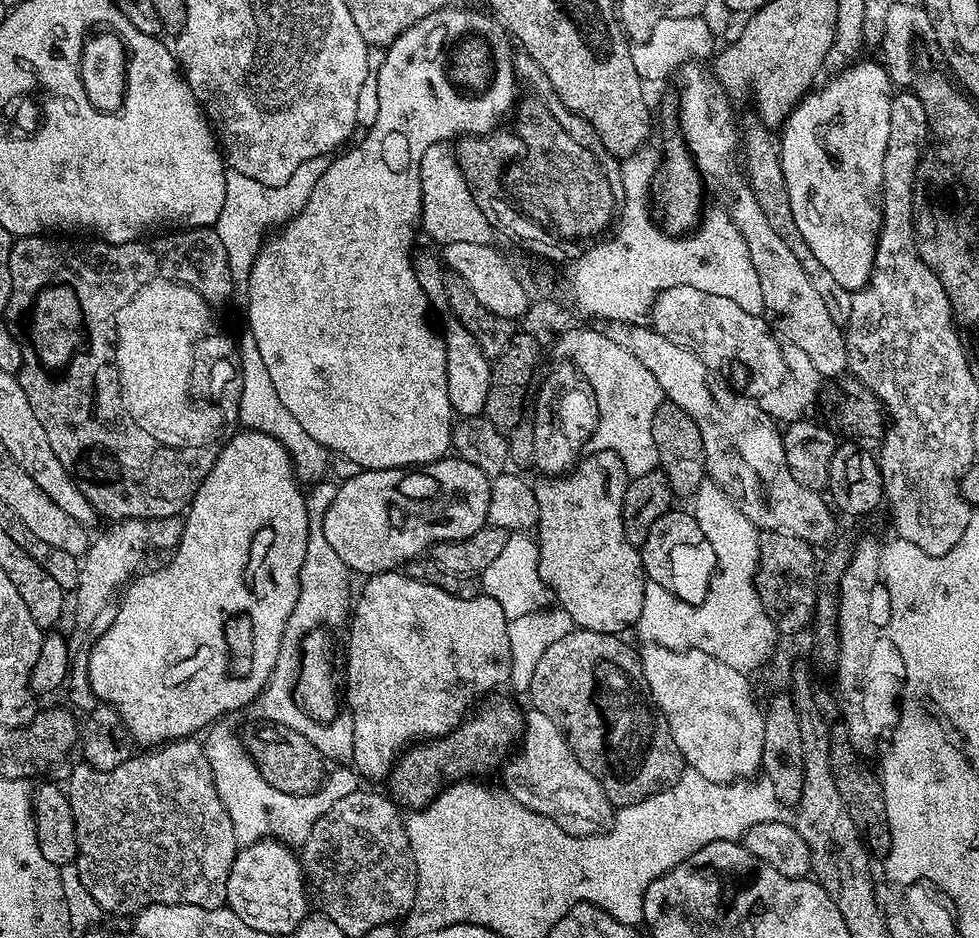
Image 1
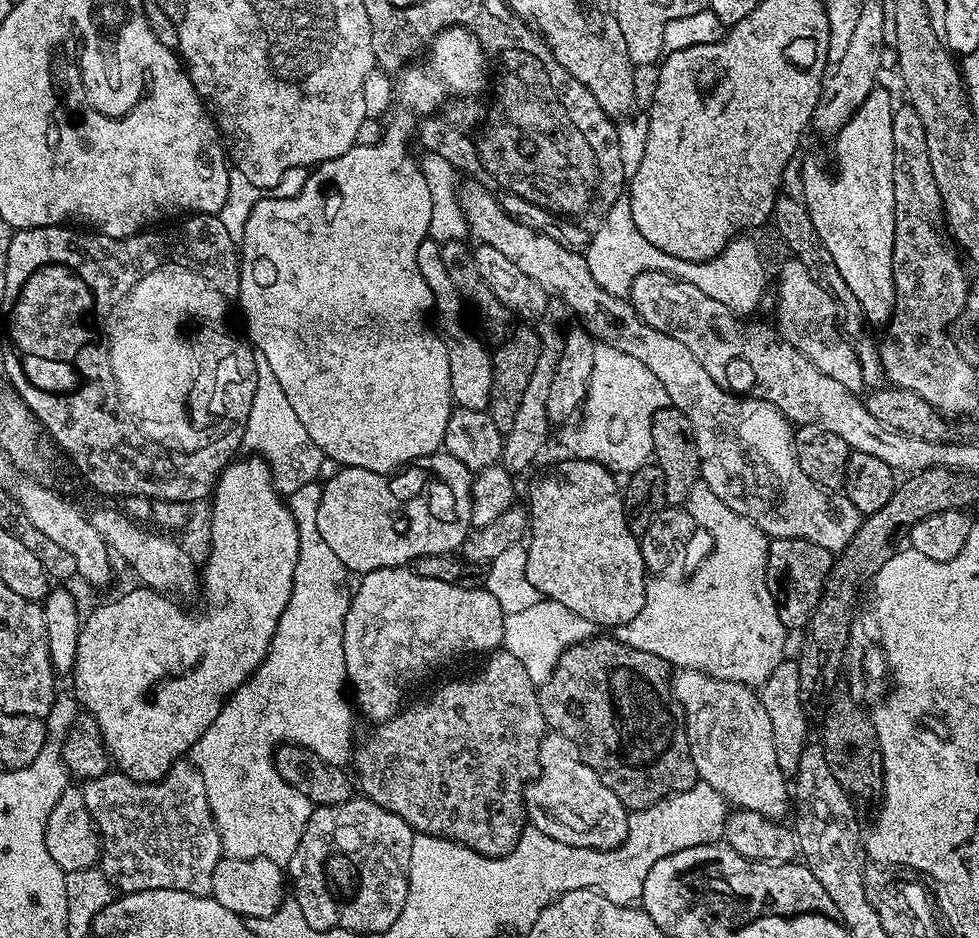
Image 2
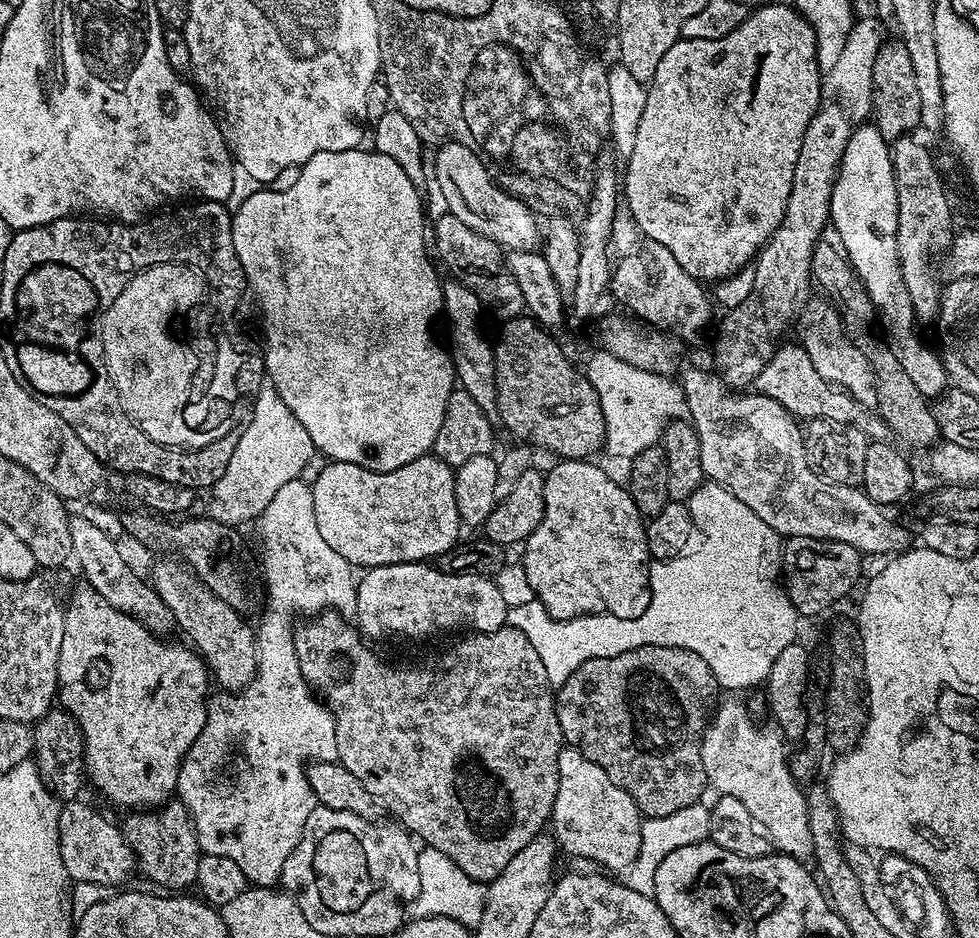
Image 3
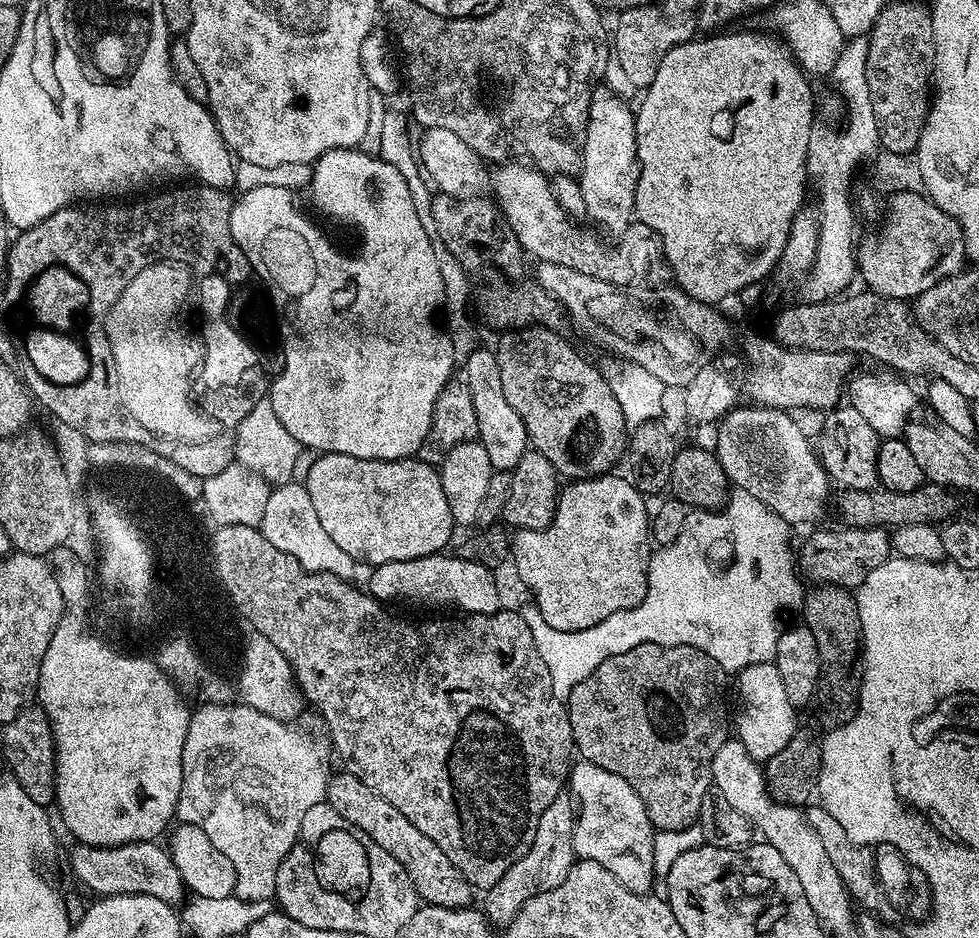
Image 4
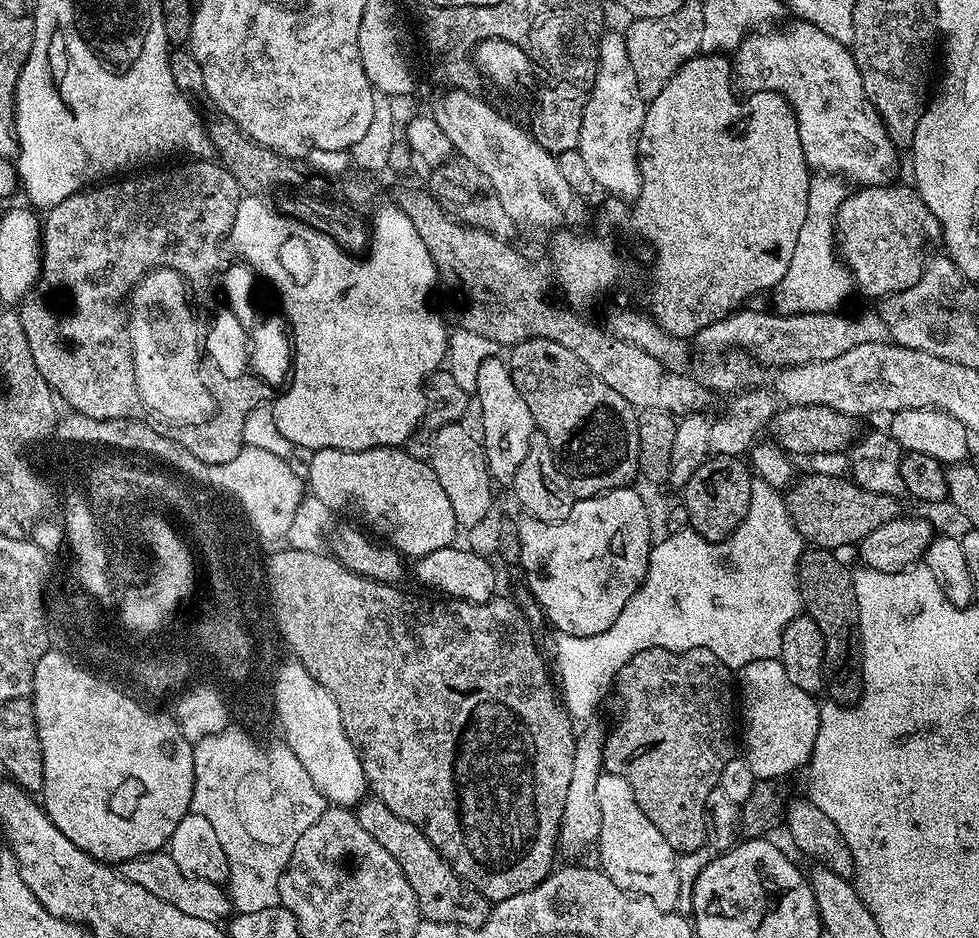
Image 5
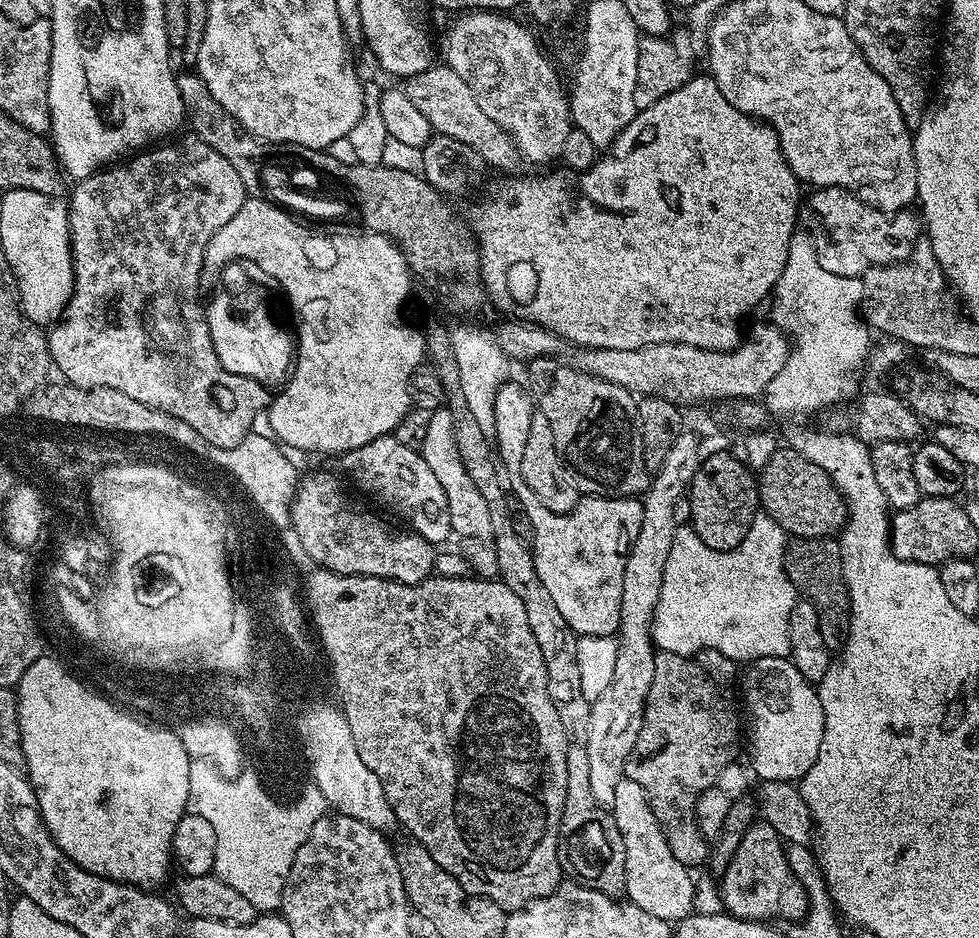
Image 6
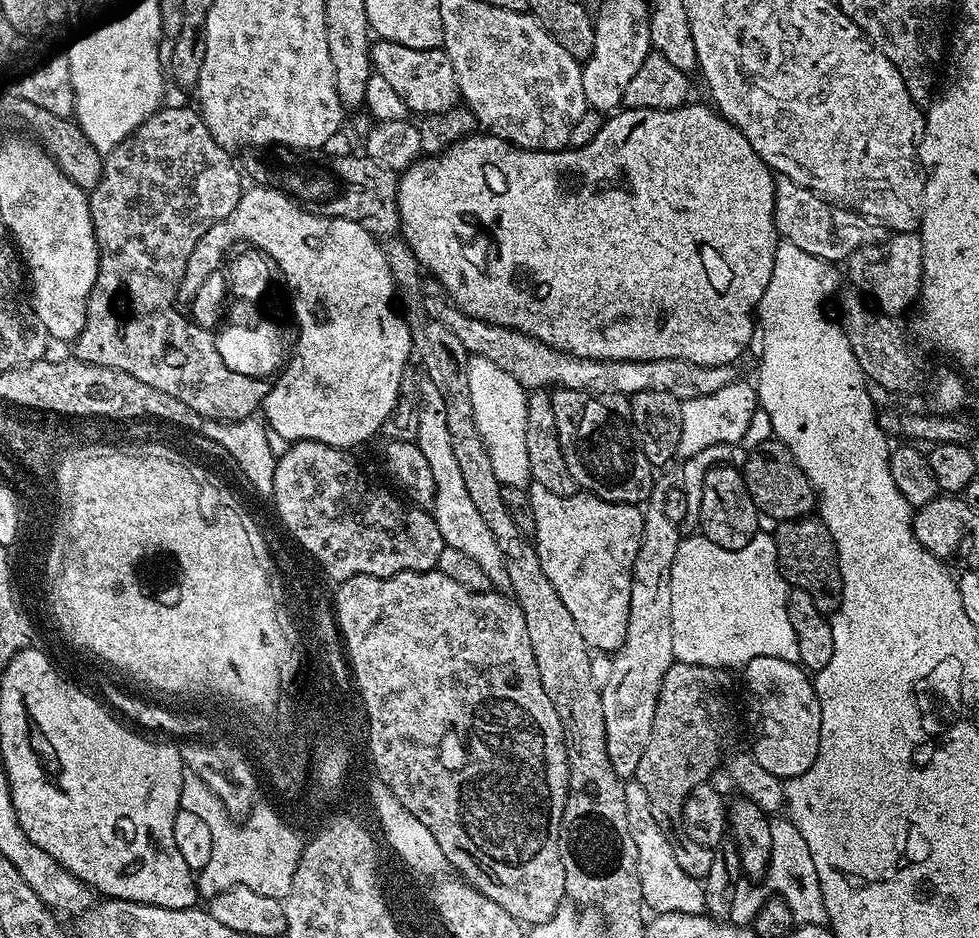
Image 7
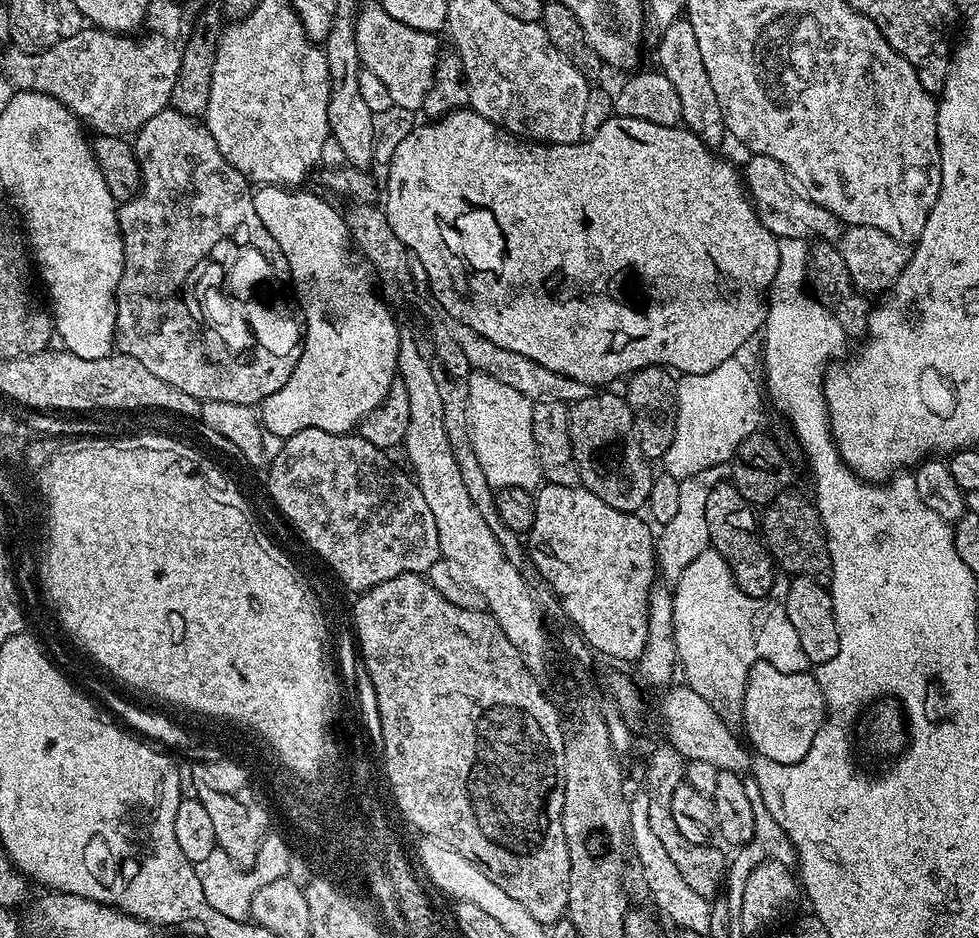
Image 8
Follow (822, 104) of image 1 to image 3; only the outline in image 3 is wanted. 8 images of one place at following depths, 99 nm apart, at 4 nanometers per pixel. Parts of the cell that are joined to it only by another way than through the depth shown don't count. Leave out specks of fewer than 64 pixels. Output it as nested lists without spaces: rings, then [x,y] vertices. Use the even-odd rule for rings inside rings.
[[[864,122],[853,127],[852,137],[844,148],[844,159],[840,161],[836,185],[832,187],[832,214],[831,227],[836,227],[840,235],[838,244],[848,257],[848,263],[855,270],[857,278],[864,283],[864,289],[868,291],[872,305],[878,313],[878,324],[882,329],[882,339],[890,346],[894,358],[902,365],[902,370],[910,377],[910,382],[918,386],[918,390],[926,398],[937,398],[948,391],[950,381],[948,372],[944,368],[943,359],[932,348],[927,348],[916,338],[917,314],[912,305],[910,290],[902,278],[900,269],[900,247],[898,246],[898,190],[894,178],[894,166],[892,165],[892,150],[889,141],[876,128],[875,123]]]

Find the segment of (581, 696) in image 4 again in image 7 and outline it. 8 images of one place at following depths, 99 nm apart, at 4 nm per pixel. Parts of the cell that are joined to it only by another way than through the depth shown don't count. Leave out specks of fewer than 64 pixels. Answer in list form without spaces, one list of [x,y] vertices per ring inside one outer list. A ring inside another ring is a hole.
[[[674,662],[670,670],[666,670],[666,678],[662,678],[662,690],[658,694],[658,706],[654,710],[650,742],[646,742],[642,762],[638,762],[634,777],[635,783],[646,790],[646,798],[650,798],[654,822],[668,833],[678,866],[682,866],[690,878],[699,881],[703,881],[709,873],[713,849],[694,842],[694,838],[686,835],[680,819],[690,790],[705,783],[721,767],[726,753],[733,747],[736,704],[732,701],[732,680],[728,676],[731,675],[725,669],[701,664]]]

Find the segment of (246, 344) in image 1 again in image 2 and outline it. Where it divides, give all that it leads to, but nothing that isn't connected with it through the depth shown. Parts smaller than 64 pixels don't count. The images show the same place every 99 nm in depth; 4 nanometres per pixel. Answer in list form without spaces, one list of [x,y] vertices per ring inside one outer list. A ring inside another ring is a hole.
[[[262,358],[256,361],[254,375],[256,388],[254,384],[242,444],[248,447],[249,453],[258,454],[268,463],[276,491],[283,496],[291,496],[296,490],[302,490],[302,486],[317,483],[319,466],[325,454],[321,448],[314,446],[314,438],[306,434],[306,426],[298,422],[298,414],[294,414],[282,386],[276,384],[270,366]]]

